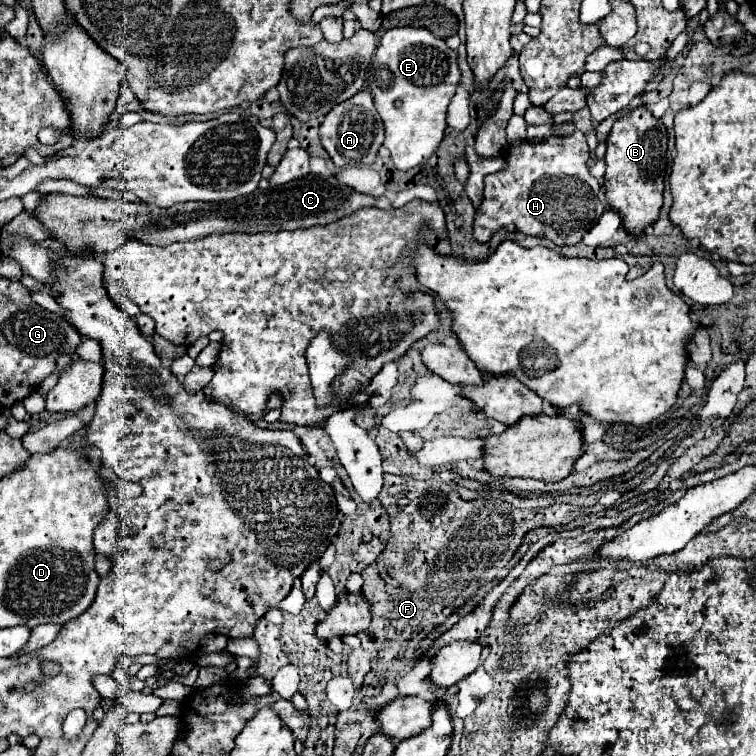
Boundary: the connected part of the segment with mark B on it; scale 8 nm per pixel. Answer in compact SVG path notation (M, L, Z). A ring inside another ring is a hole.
M644 106L630 110L630 114L618 118L612 132L606 138L606 176L604 192L608 206L622 218L622 226L628 234L640 236L644 228L658 220L662 210L664 174L666 174L666 128Z

